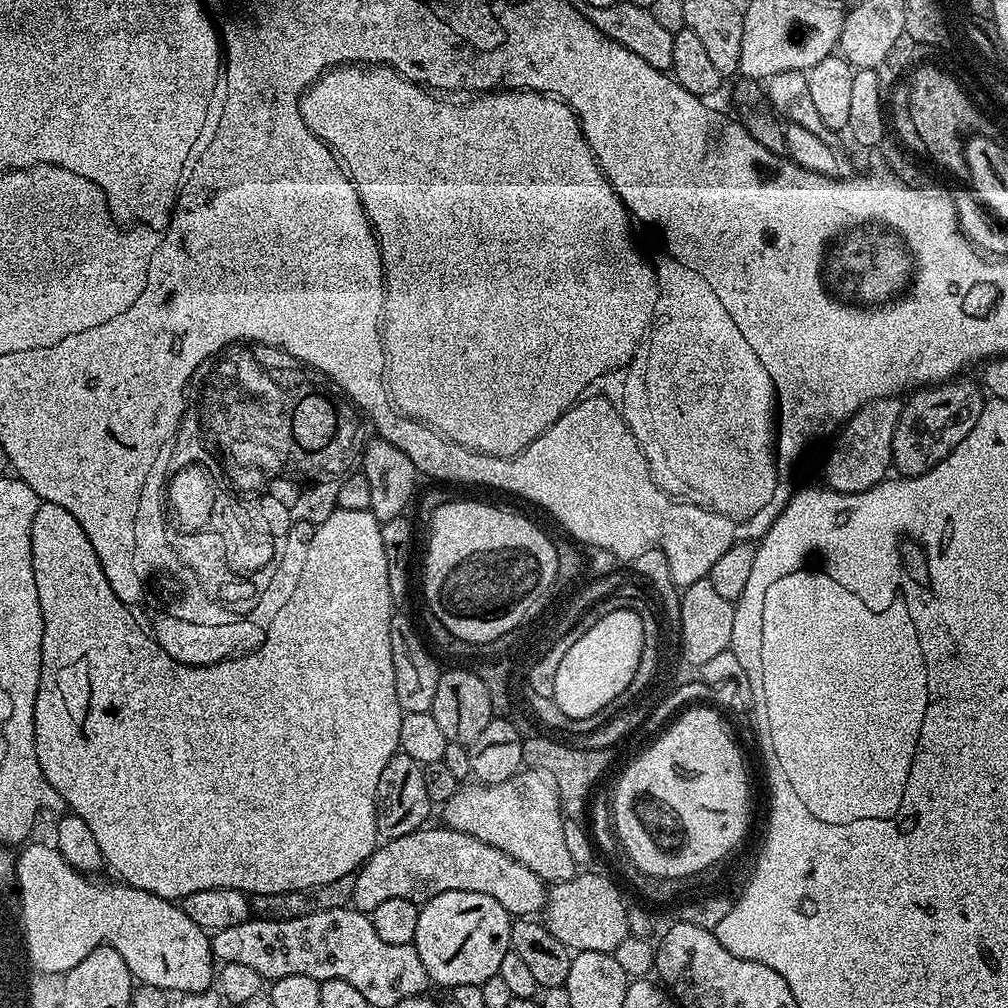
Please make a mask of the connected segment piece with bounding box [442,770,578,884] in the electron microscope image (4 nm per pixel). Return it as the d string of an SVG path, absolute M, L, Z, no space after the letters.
M521 770L506 782L468 782L457 787L454 798L442 805L443 823L462 834L470 834L530 866L545 882L557 884L577 875L578 866L566 847L565 815L560 811L556 781L543 770Z

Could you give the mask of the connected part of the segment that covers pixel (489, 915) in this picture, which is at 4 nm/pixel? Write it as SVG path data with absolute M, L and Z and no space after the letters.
M447 892L430 898L420 908L418 914L418 930L414 947L418 950L418 958L422 958L422 966L426 966L426 974L433 985L445 984L448 990L458 986L484 984L491 976L497 975L502 966L502 958L511 949L510 930L513 917L494 898L486 898L486 894L470 894L469 892Z

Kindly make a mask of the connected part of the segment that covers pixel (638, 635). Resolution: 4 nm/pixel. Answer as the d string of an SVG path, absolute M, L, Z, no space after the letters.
M622 609L606 614L606 618L598 618L598 622L587 625L585 633L558 662L558 670L554 674L550 696L556 701L562 714L574 720L586 719L587 716L597 714L604 706L610 705L618 694L627 690L642 657L643 622L633 610Z

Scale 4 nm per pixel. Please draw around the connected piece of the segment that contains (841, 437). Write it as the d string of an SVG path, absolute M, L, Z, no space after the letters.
M896 398L871 400L849 416L848 421L835 433L836 441L824 460L824 480L836 492L854 494L870 490L889 475L892 468L892 443L894 426L898 426L901 401Z

